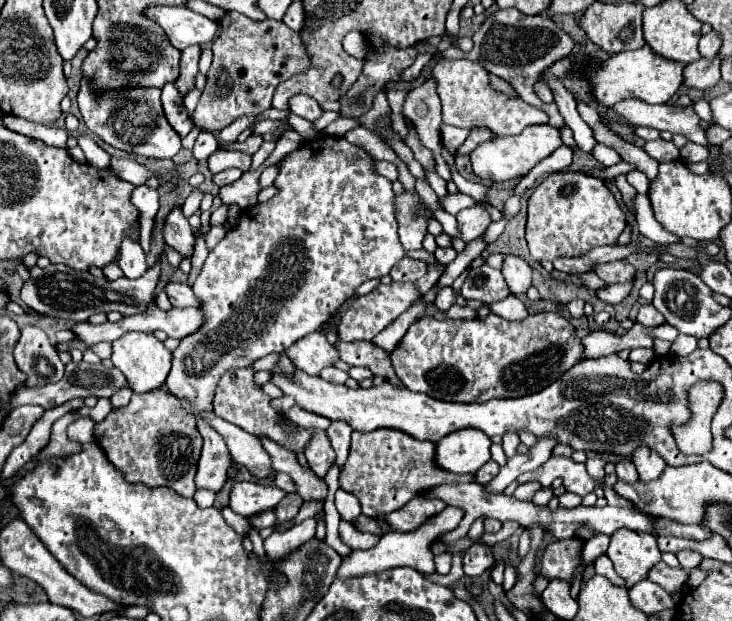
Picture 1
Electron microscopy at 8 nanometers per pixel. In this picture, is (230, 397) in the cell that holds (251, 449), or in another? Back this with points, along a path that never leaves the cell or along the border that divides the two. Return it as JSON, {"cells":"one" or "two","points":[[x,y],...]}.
{"cells":"two","points":[[212,410],[214,410],[215,415],[220,420],[228,421],[228,424],[237,425],[244,432],[250,433],[253,437],[262,440]]}

